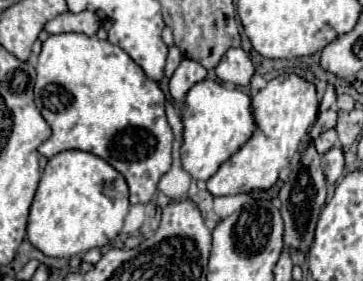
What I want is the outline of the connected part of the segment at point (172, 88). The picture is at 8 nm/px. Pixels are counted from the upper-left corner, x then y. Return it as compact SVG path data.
M183 58L179 68L173 72L171 80L169 80L169 92L171 92L171 98L177 100L177 102L183 102L183 96L187 94L187 90L205 80L207 76L207 70L199 64L199 62L193 62L189 58Z

